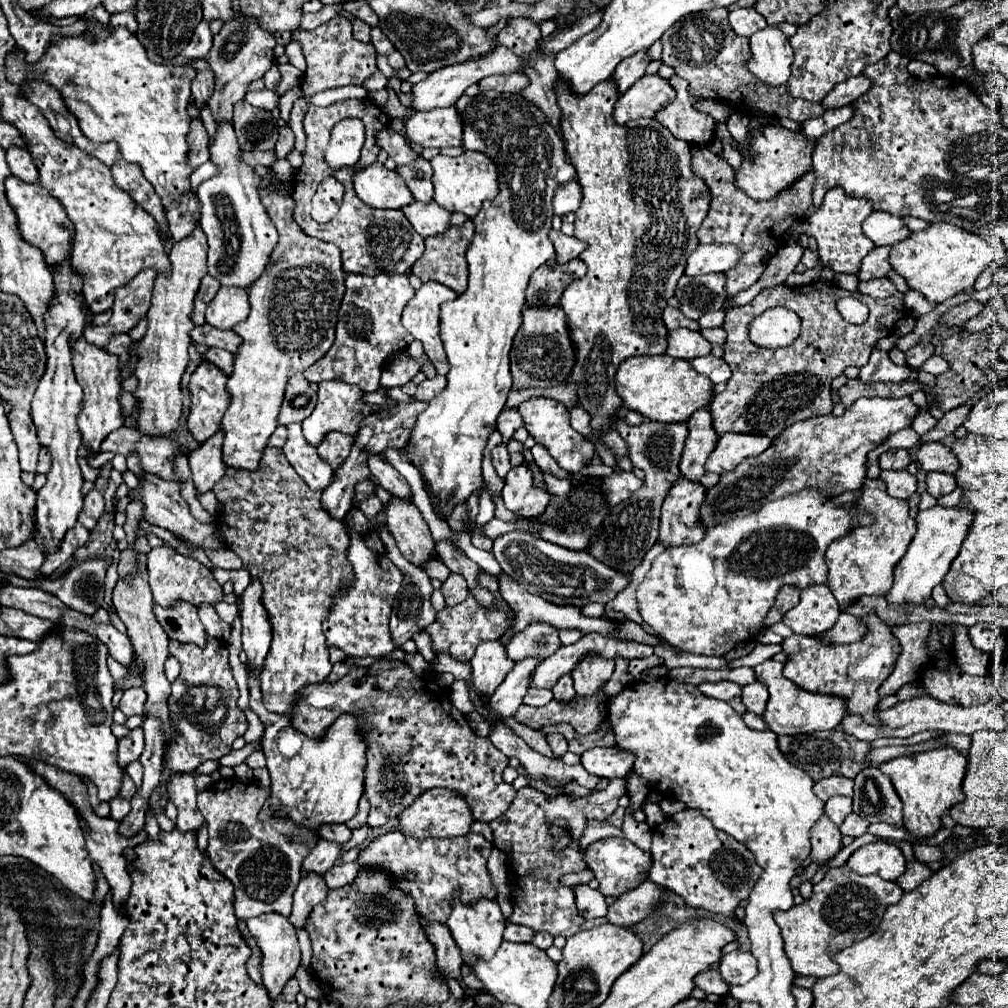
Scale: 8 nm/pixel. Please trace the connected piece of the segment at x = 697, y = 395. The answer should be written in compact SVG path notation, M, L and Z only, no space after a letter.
M669 355L625 359L625 363L619 365L615 383L617 393L621 395L623 405L629 411L637 411L645 419L661 423L687 421L691 413L695 413L701 407L707 407L713 399L713 383L705 375L697 373L689 365L689 361L671 359Z

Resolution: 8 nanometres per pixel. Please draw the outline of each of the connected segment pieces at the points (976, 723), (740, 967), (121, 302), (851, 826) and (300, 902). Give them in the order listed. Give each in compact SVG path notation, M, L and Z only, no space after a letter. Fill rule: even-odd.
M913 697L907 701L899 701L895 707L887 709L887 711L879 711L879 719L883 725L875 727L875 725L867 725L859 715L847 715L841 721L841 727L845 733L855 735L857 739L863 741L873 741L879 737L911 737L919 731L927 731L927 729L941 729L945 733L963 733L963 735L973 735L975 731L983 731L983 729L991 729L991 731L1003 731L1007 727L1005 721L1005 711L1001 709L1001 705L989 701L985 705L975 705L975 707L959 707L959 705L947 705L947 703L939 703L937 699L931 697Z
M731 951L727 955L723 955L719 971L723 975L723 979L731 985L743 985L749 979L755 977L757 973L757 959L749 953L749 951Z
M147 269L141 271L129 285L119 289L115 295L115 305L113 305L113 315L109 323L101 327L87 327L85 329L85 339L87 343L107 351L107 343L111 337L119 333L129 333L145 315L149 309L151 301L151 289L155 281L155 271Z
M851 813L851 815L847 815L847 819L843 821L843 825L841 825L839 829L841 829L841 833L843 833L843 835L861 837L863 833L867 833L867 827L869 827L869 823L867 823L865 819L861 819L859 815Z
M309 873L301 877L301 883L295 891L295 903L293 913L289 915L289 923L297 929L305 929L307 917L313 911L315 905L319 905L327 897L327 885L323 883L323 877L317 873Z

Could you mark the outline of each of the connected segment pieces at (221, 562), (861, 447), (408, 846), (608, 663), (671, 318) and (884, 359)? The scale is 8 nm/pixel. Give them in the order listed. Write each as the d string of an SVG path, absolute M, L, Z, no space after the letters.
M227 547L217 549L217 551L207 549L205 553L207 553L209 561L211 561L215 567L221 567L221 569L241 569L241 567L243 567L243 565L241 565L241 559L239 559L235 553L231 553Z
M861 397L841 417L829 413L787 427L767 451L745 459L735 471L721 475L701 505L701 523L707 529L715 527L715 523L721 523L729 515L749 515L763 503L801 489L819 489L833 497L859 489L867 473L867 455L891 433L911 427L917 411L919 407L911 397Z
M401 831L385 833L373 839L357 857L357 863L363 869L375 867L385 871L395 885L405 895L411 895L415 901L415 913L423 923L447 923L451 915L451 899L453 893L459 893L463 905L477 903L479 899L495 899L497 889L491 883L487 871L487 857L493 845L481 834L468 833L467 835L453 837L453 839L413 839Z
M583 659L583 661L585 663L579 663L579 667L575 667L571 677L577 695L591 697L597 695L607 685L615 663L611 659Z
M665 307L663 311L663 321L667 325L667 329L679 329L679 327L685 327L685 329L693 329L693 331L699 331L699 323L693 321L693 319L687 319L679 309L673 309L673 307Z
M875 349L871 353L871 359L865 367L861 367L861 373L859 373L859 381L863 383L873 383L873 381L881 381L881 383L899 383L903 379L907 379L911 373L911 369L905 365L895 365L887 351L881 351L881 349Z

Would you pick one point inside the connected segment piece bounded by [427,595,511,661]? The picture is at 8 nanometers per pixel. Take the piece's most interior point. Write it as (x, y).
(459, 629)

